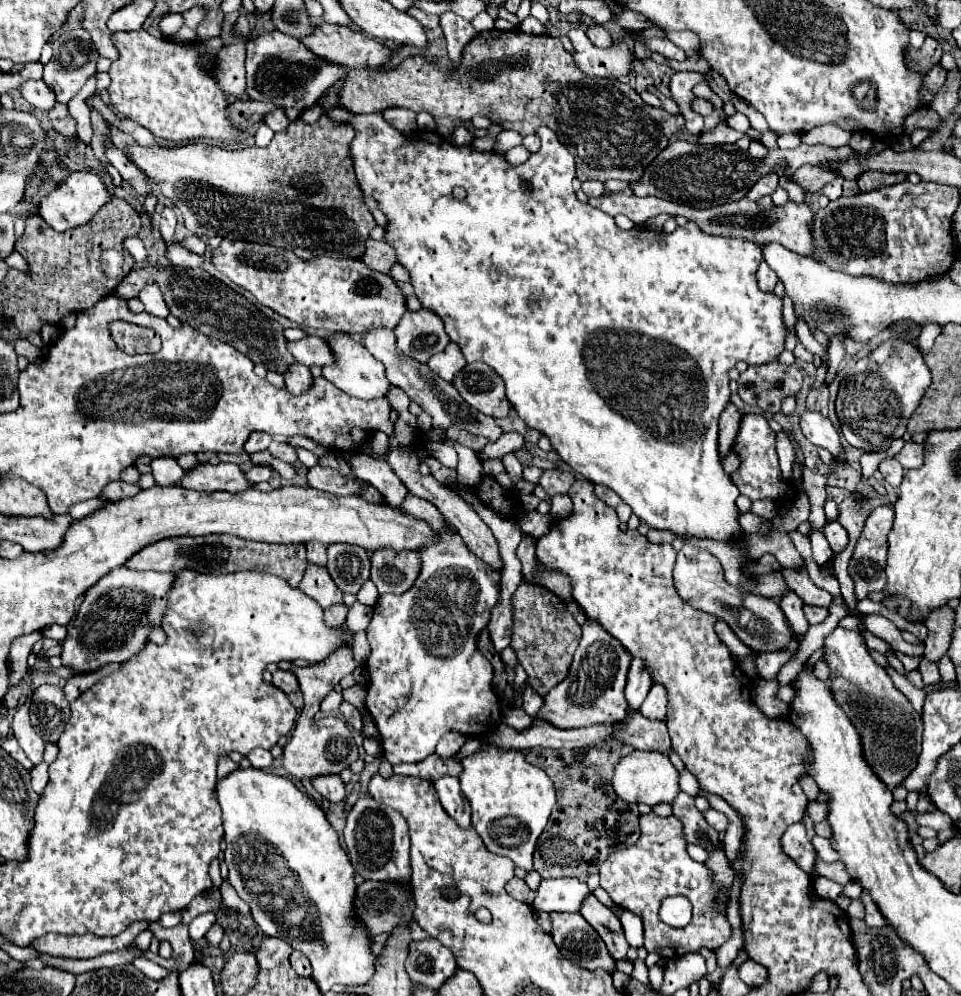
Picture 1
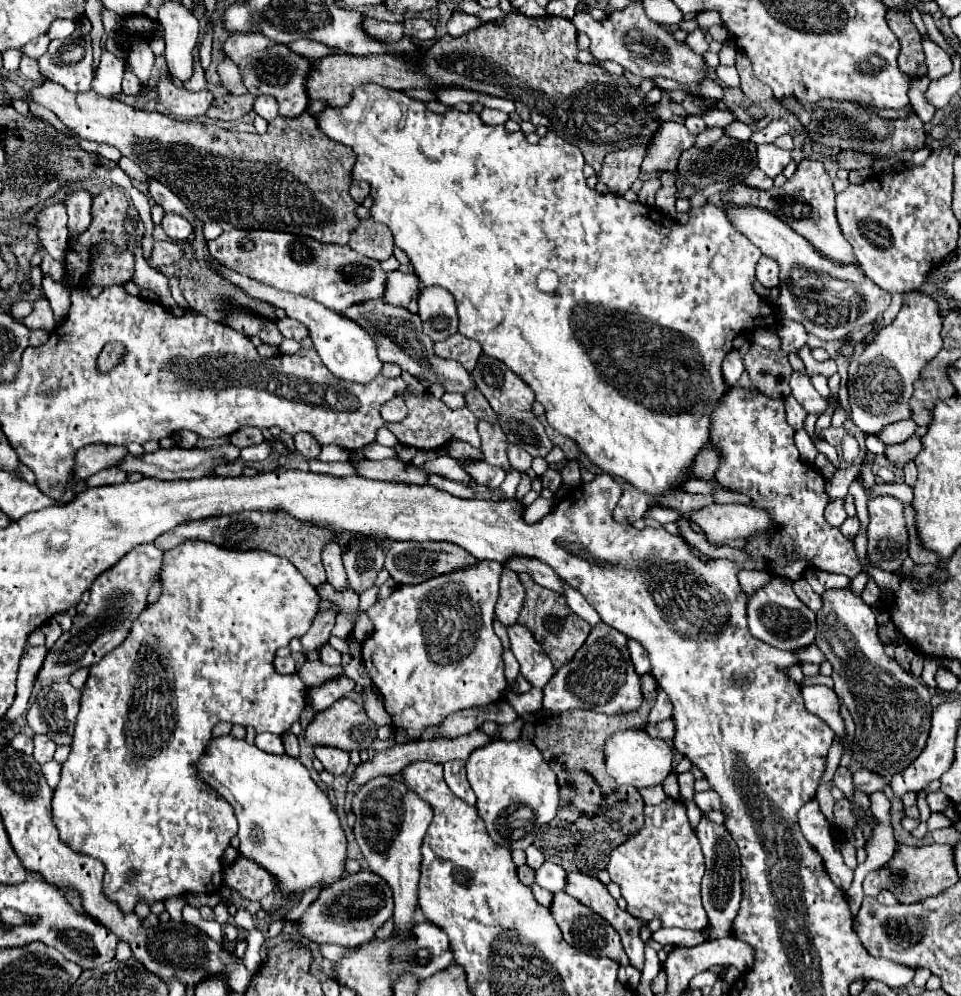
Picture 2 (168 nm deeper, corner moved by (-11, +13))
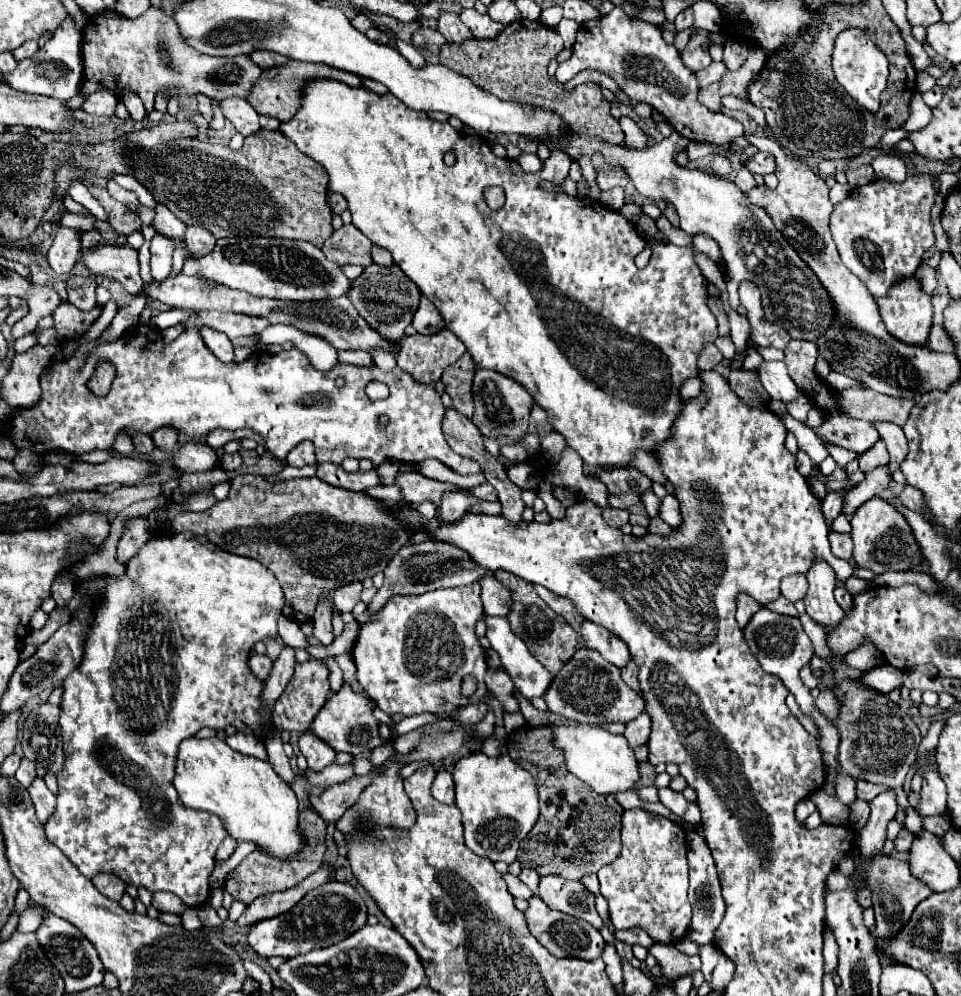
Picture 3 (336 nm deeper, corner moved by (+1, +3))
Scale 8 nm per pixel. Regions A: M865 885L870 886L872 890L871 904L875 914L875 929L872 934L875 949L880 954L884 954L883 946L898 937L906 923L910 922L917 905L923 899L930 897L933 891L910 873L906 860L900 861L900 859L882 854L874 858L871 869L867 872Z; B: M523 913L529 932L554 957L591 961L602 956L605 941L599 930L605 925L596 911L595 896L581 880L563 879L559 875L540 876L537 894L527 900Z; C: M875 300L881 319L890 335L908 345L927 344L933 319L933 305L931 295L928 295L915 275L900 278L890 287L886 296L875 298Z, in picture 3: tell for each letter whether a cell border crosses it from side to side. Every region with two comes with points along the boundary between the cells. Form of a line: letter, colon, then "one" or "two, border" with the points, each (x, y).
A: one
B: two, border (537, 894), (551, 908), (583, 918), (598, 930)
C: one

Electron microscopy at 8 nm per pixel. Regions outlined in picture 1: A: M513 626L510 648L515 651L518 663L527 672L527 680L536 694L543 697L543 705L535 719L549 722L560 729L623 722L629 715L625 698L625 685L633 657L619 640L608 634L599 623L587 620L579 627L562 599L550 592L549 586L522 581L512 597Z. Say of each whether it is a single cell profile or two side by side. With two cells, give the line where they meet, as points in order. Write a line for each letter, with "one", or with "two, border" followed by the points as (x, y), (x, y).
A: two, border (582, 627), (581, 637), (578, 646), (573, 652), (568, 672), (544, 697)

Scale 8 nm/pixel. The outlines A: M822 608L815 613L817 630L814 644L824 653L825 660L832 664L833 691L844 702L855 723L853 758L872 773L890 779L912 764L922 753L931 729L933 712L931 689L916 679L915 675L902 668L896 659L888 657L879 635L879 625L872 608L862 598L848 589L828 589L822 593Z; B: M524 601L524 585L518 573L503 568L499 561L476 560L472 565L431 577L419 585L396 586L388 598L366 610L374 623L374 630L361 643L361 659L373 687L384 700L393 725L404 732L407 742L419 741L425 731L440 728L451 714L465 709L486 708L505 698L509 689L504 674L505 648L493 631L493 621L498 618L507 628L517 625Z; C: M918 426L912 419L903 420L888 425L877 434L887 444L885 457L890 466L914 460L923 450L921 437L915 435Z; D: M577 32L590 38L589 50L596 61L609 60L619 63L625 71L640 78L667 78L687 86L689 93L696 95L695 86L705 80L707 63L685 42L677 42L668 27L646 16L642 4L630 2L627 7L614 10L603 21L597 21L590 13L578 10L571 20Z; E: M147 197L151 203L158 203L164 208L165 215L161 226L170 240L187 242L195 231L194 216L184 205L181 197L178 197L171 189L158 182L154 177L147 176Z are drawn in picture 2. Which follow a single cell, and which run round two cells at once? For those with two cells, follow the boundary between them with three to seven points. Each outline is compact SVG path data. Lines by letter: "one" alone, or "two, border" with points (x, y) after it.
A: one
B: two, border (503, 568), (494, 606), (495, 617)
C: two, border (914, 434), (901, 442), (887, 445)
D: one
E: two, border (165, 212), (177, 212), (193, 222)

